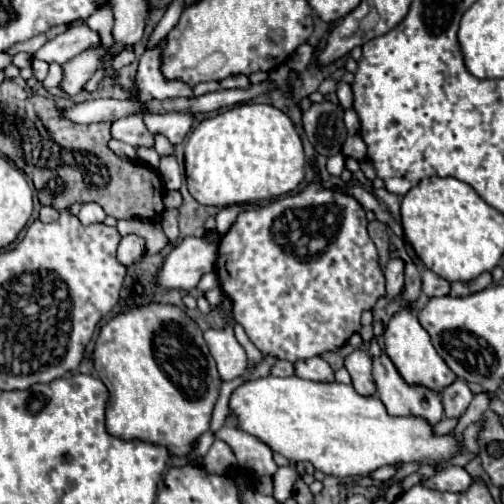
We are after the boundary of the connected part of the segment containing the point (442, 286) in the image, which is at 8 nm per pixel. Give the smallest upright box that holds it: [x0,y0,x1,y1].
[422,269,450,297]

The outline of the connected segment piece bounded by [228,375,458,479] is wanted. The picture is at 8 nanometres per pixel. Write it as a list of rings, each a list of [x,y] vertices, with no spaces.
[[[260,377],[242,383],[232,391],[228,403],[230,415],[236,417],[236,427],[262,443],[266,443],[274,453],[288,457],[290,461],[310,461],[316,469],[326,475],[344,479],[346,477],[362,477],[370,475],[382,465],[388,463],[440,463],[458,451],[458,441],[452,435],[434,437],[432,427],[418,417],[390,417],[382,405],[382,401],[372,397],[362,397],[354,391],[352,385],[342,383],[316,383],[300,377]]]

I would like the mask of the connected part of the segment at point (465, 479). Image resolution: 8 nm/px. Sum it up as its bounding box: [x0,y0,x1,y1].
[422,465,472,491]

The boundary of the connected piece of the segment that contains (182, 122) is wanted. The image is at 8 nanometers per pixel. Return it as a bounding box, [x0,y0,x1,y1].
[144,113,194,145]

